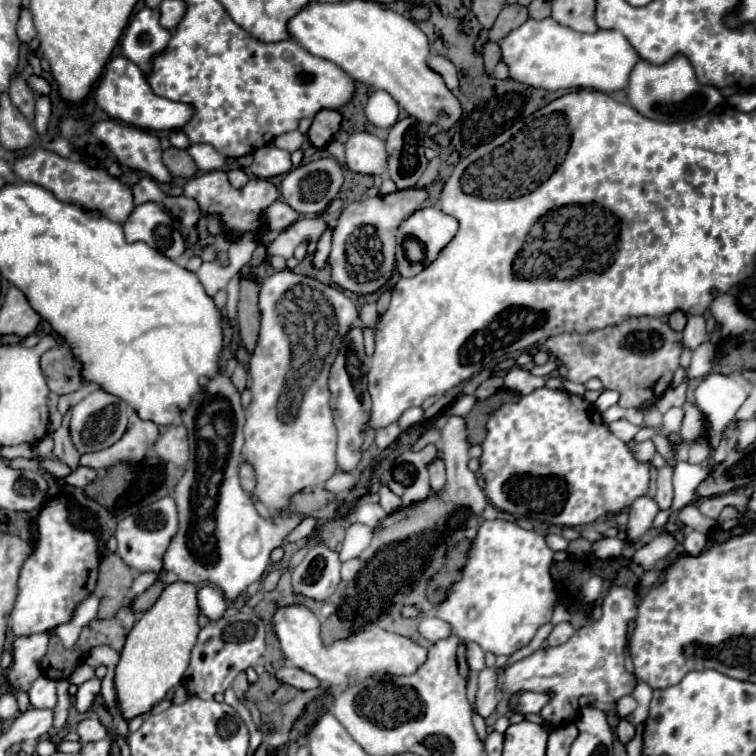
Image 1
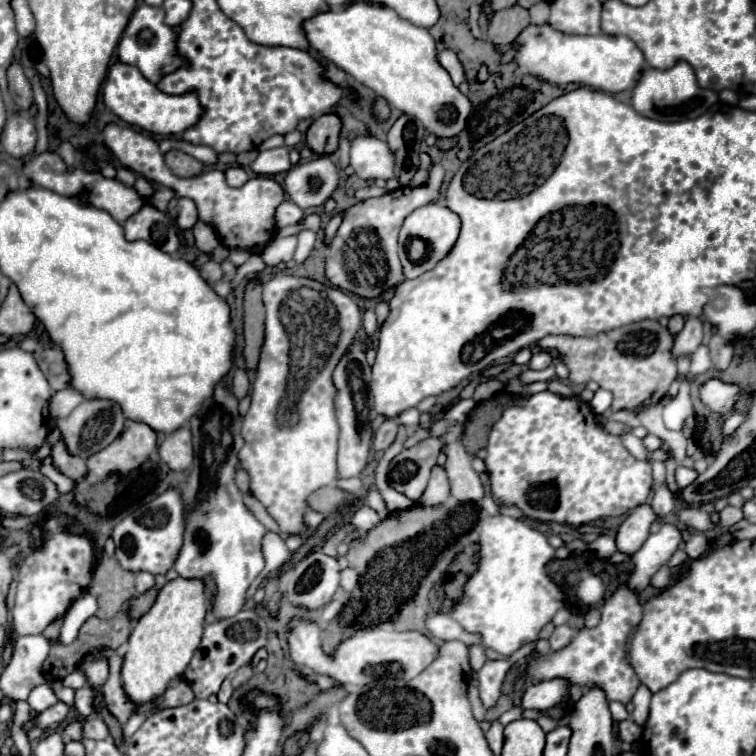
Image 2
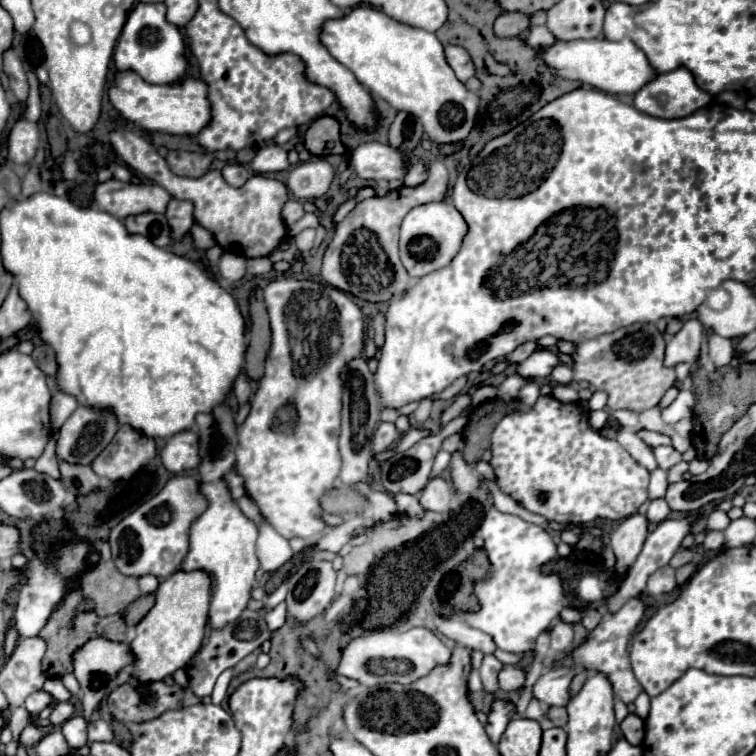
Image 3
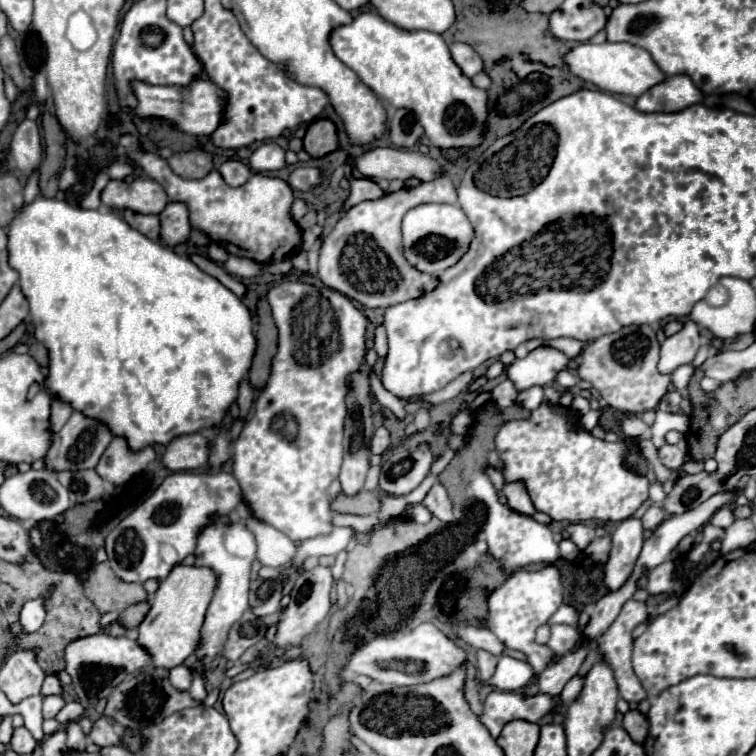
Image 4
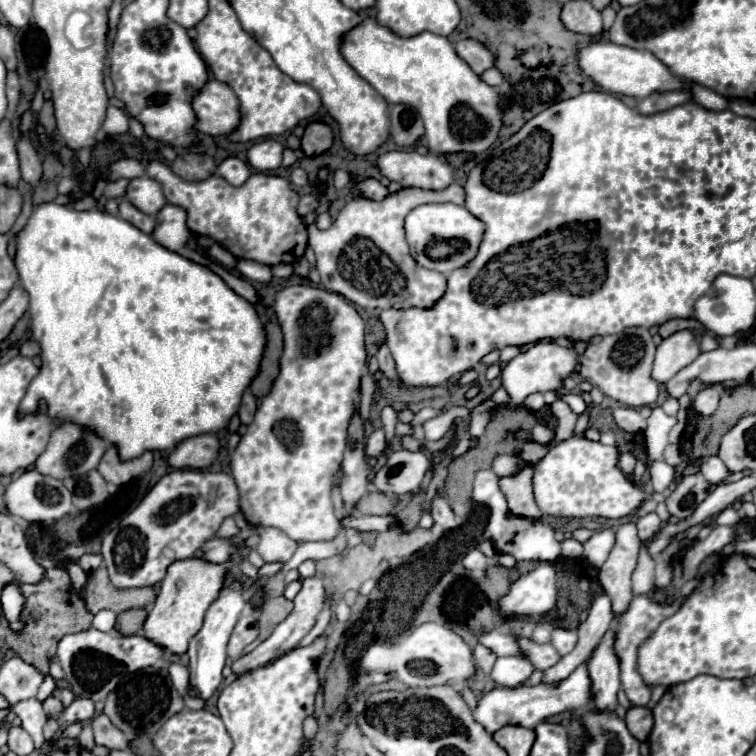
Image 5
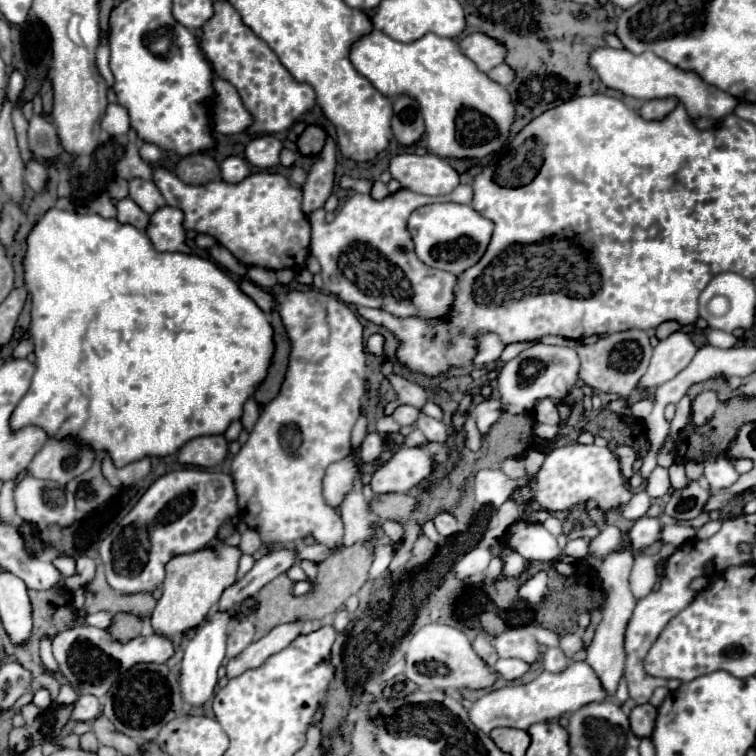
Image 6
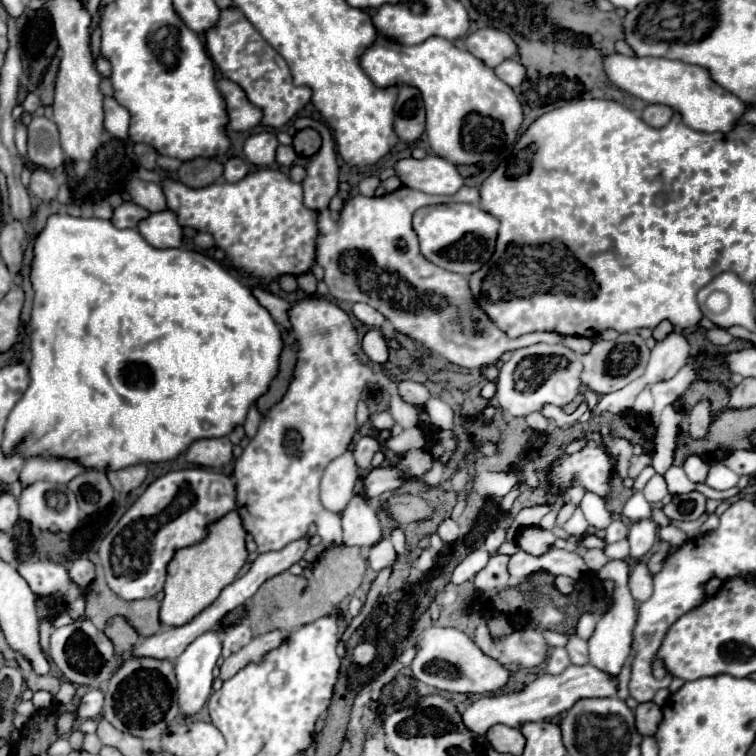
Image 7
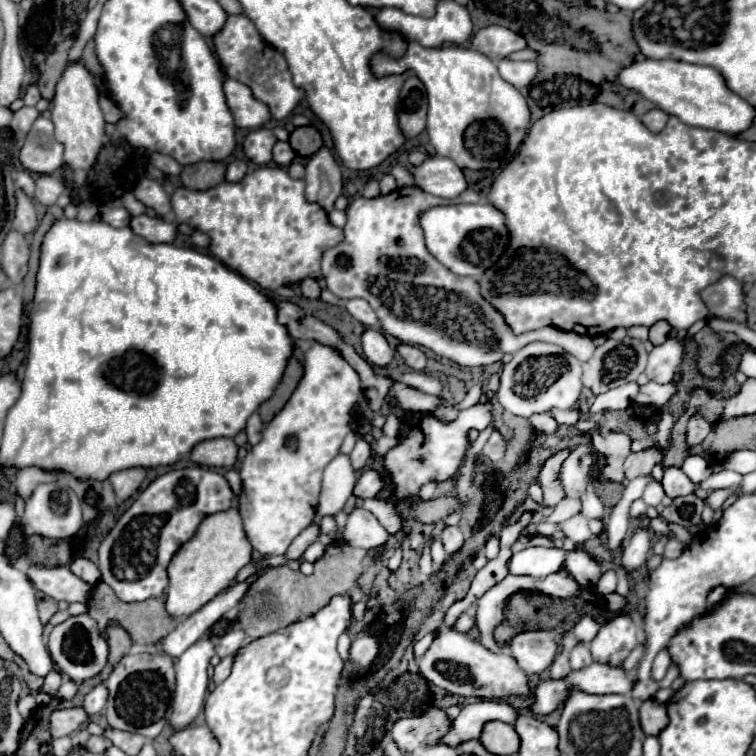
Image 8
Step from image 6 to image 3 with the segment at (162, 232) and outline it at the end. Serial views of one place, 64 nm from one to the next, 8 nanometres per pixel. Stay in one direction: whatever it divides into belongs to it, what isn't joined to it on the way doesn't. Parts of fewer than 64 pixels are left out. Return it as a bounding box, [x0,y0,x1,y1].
[166,198,194,238]

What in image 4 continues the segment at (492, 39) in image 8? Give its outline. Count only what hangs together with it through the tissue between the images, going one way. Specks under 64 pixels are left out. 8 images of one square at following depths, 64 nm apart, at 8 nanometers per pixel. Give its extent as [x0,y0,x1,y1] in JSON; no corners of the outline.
[450,42,484,78]

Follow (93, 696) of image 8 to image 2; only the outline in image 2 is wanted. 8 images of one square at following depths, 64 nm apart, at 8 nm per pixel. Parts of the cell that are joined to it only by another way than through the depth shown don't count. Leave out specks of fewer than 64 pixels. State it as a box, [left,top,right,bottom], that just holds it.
[26,702,70,728]

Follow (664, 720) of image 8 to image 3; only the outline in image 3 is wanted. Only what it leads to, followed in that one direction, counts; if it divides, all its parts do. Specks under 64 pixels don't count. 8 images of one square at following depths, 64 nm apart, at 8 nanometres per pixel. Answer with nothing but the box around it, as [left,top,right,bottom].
[620,714,644,744]

